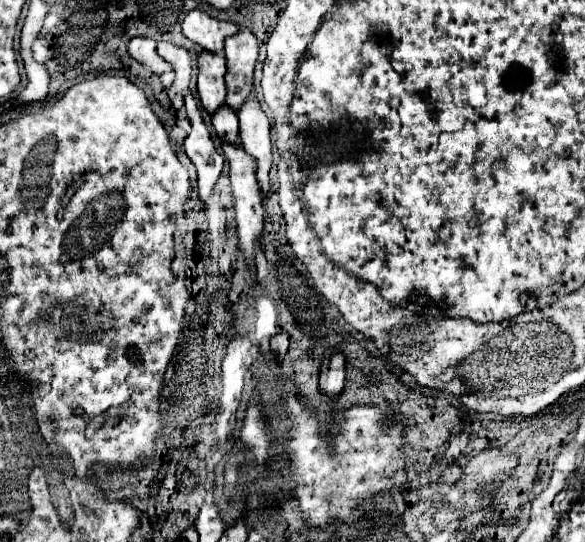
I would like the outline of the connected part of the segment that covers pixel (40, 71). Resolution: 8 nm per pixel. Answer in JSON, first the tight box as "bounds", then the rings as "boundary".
{"bounds":[18,55,50,103],"boundary":[[[22,55],[24,59],[24,69],[28,73],[28,85],[24,91],[18,95],[20,103],[32,103],[32,101],[42,101],[48,95],[48,81],[50,75],[44,65],[36,63],[32,55]]]}

